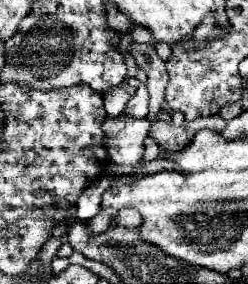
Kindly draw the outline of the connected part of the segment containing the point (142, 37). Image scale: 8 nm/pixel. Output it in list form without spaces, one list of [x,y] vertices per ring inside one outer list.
[[[134,25],[131,26],[131,37],[134,42],[147,44],[154,44],[153,39],[151,38],[151,33],[144,28],[139,28]]]

